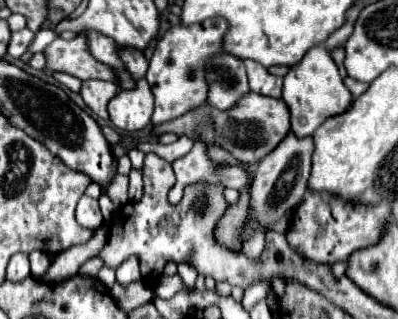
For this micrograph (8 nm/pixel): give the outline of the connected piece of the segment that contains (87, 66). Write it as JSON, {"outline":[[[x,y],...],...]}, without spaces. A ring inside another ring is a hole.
{"outline":[[[76,34],[72,40],[54,40],[50,48],[46,48],[46,70],[44,72],[68,72],[72,76],[78,76],[80,80],[108,80],[118,84],[118,76],[114,68],[108,64],[102,64],[90,54],[88,48],[88,36]]]}

